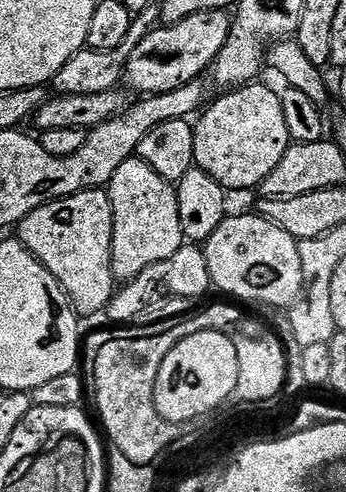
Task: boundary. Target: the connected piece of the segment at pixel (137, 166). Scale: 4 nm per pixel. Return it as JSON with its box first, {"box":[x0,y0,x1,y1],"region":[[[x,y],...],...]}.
{"box":[109,158,185,277],"region":[[[139,158],[126,159],[109,180],[111,204],[115,210],[111,258],[115,264],[116,276],[119,277],[138,275],[144,267],[172,255],[185,243],[176,184],[170,183],[153,164]]]}

